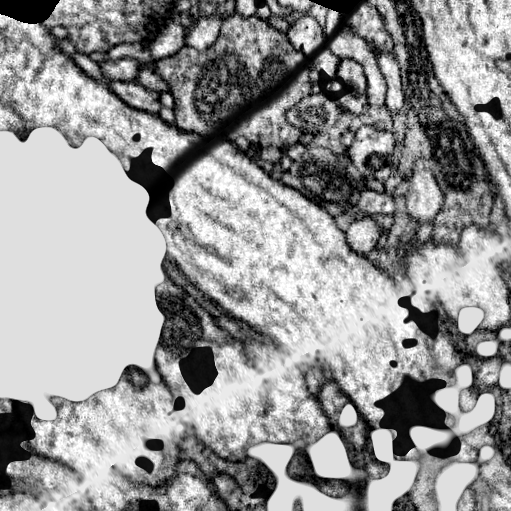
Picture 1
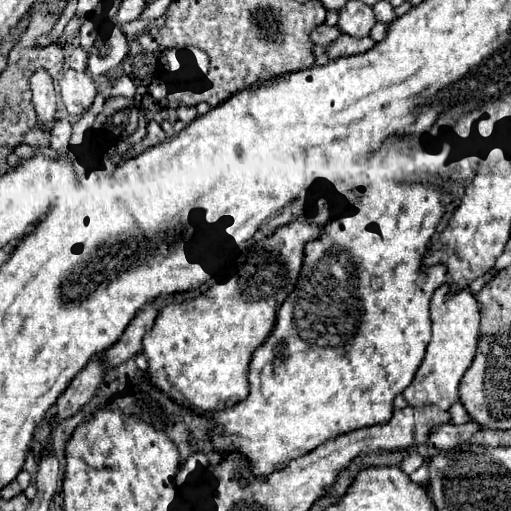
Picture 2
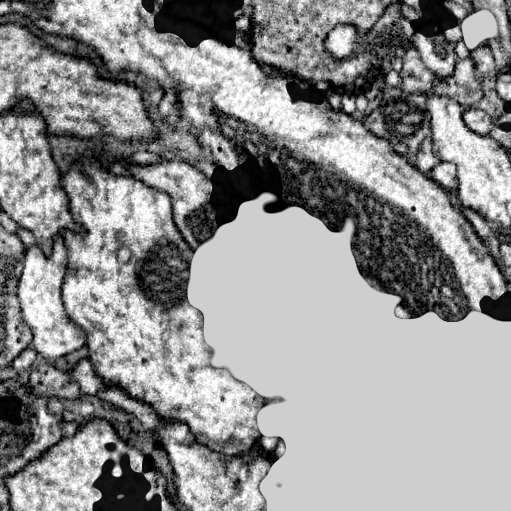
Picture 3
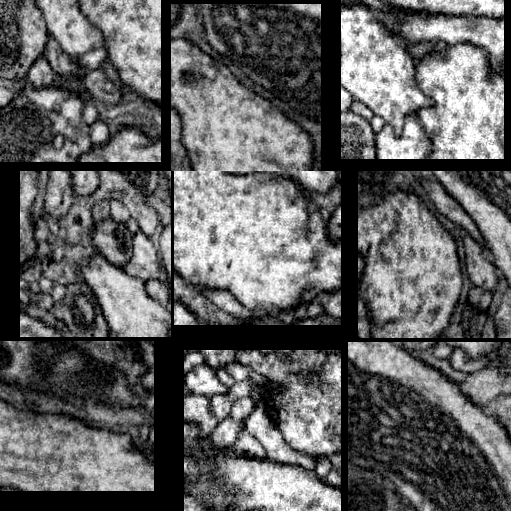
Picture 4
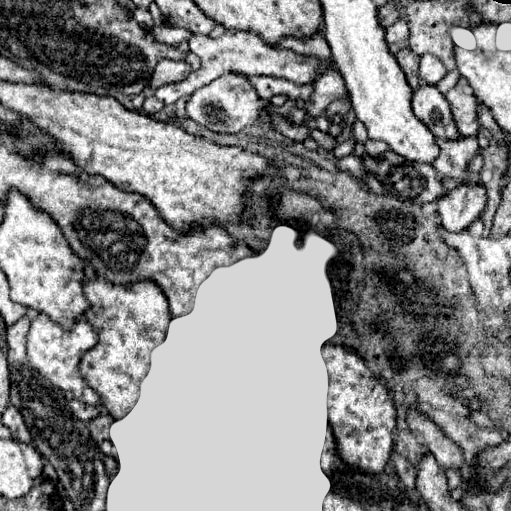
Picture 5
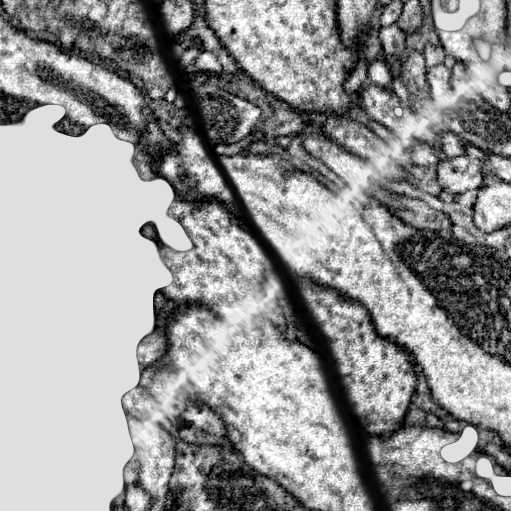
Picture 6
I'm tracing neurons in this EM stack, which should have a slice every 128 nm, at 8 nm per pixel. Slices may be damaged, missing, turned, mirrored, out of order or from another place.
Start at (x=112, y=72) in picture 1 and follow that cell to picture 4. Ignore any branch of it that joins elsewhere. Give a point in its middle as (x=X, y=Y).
(x=204, y=381)

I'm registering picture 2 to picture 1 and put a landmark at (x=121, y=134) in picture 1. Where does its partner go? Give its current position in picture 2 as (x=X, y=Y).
(x=368, y=81)

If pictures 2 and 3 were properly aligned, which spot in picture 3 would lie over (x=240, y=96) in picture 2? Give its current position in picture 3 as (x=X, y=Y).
(x=290, y=70)

